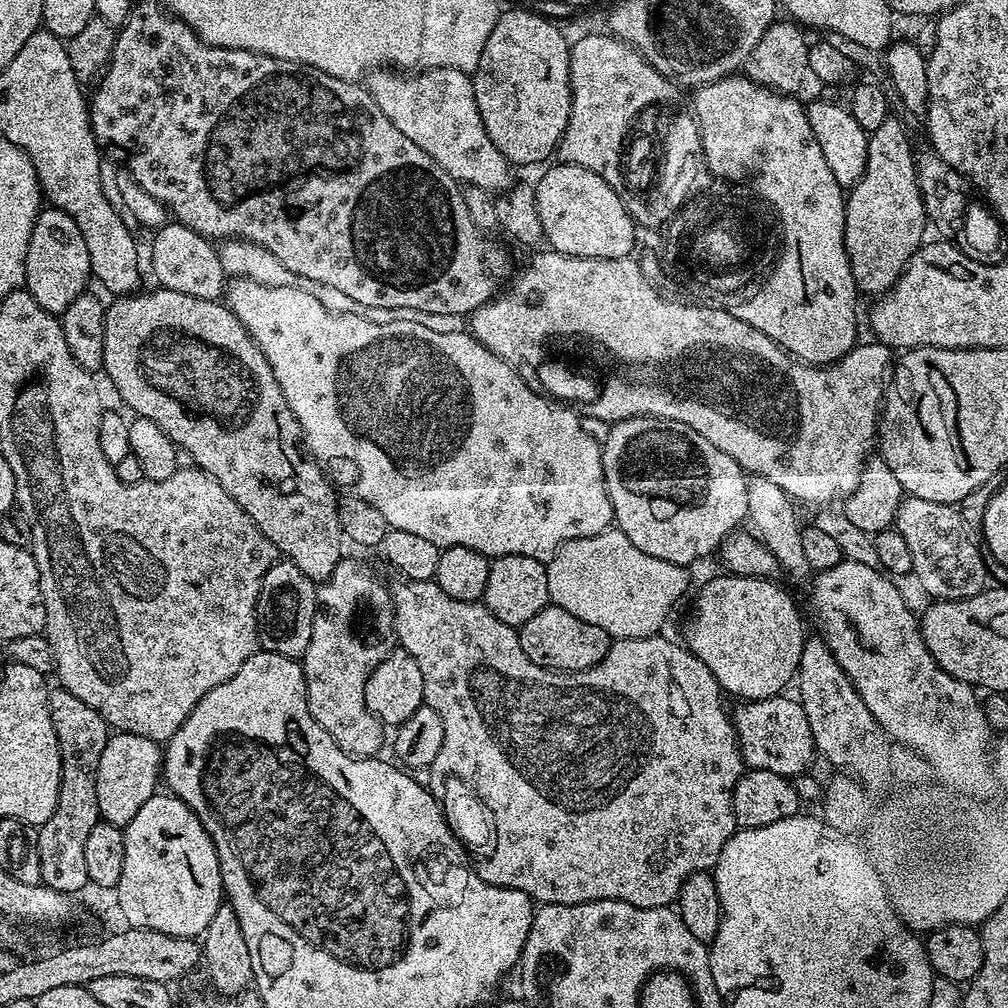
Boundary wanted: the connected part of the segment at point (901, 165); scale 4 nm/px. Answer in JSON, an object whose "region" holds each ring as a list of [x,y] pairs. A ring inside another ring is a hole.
{"region":[[[890,114],[878,130],[868,138],[866,150],[866,170],[862,178],[847,193],[844,202],[844,245],[854,274],[854,282],[861,293],[876,292],[883,294],[894,286],[894,282],[908,265],[908,260],[921,247],[925,239],[926,217],[923,198],[920,196],[919,182],[916,178],[916,159],[912,144],[903,126]]]}

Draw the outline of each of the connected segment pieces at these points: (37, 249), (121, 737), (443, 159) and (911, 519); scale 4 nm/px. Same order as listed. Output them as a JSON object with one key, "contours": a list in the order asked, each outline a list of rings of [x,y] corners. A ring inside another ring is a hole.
{"contours":[[[[48,206],[36,217],[36,225],[30,238],[30,246],[26,250],[26,271],[24,284],[27,292],[47,312],[63,314],[74,302],[74,298],[85,295],[84,288],[90,284],[92,267],[90,254],[86,254],[86,241],[82,238],[82,230],[64,212]]],[[[116,732],[109,735],[106,750],[102,750],[102,754],[98,758],[98,810],[100,811],[100,819],[121,826],[130,823],[134,814],[138,814],[138,810],[142,810],[142,806],[146,806],[149,798],[157,795],[156,783],[159,785],[161,780],[162,748],[157,741],[142,738],[138,734],[130,734],[129,732]]],[[[430,68],[419,74],[405,74],[400,70],[373,70],[367,73],[366,87],[378,110],[382,110],[382,114],[386,114],[386,118],[390,118],[390,122],[394,122],[394,126],[398,126],[398,130],[402,130],[402,134],[414,142],[414,146],[426,150],[426,154],[430,154],[430,158],[434,158],[434,162],[438,162],[438,166],[442,166],[442,170],[446,170],[453,180],[473,184],[489,194],[503,193],[509,187],[509,162],[497,150],[494,142],[490,142],[482,126],[469,73],[457,68]]],[[[905,495],[896,511],[895,529],[906,538],[912,572],[920,584],[937,600],[965,600],[983,592],[989,583],[990,568],[980,557],[981,545],[968,533],[961,509],[954,504],[926,502],[926,498]],[[980,547],[980,548],[979,548]],[[988,580],[988,581],[987,581]]]]}

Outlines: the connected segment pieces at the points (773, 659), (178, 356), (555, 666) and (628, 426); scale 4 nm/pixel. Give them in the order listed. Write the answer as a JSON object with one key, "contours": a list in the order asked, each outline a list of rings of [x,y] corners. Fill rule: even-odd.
{"contours":[[[[723,574],[716,576],[696,596],[696,605],[692,608],[692,621],[688,624],[686,647],[695,654],[714,674],[721,689],[729,697],[741,696],[741,701],[765,700],[779,696],[788,683],[800,671],[800,659],[806,639],[804,624],[800,621],[800,612],[792,601],[792,596],[784,588],[779,588],[772,578],[762,576],[734,576]]],[[[157,287],[155,291],[141,291],[139,294],[121,296],[113,299],[111,301],[113,304],[107,305],[104,314],[106,334],[104,335],[103,375],[106,374],[112,379],[117,394],[124,399],[125,406],[123,405],[123,407],[125,409],[133,408],[133,413],[136,416],[145,416],[150,418],[152,422],[158,422],[158,426],[162,426],[162,430],[174,441],[177,449],[183,450],[185,453],[188,451],[192,455],[191,463],[195,467],[201,468],[202,471],[209,472],[232,495],[234,500],[250,514],[250,518],[266,534],[266,538],[270,538],[270,542],[276,547],[277,553],[283,554],[291,560],[294,566],[298,566],[298,570],[302,570],[302,574],[306,574],[306,578],[310,578],[318,586],[323,584],[324,581],[332,577],[334,570],[339,566],[342,559],[342,553],[340,553],[342,533],[338,522],[338,510],[336,509],[338,496],[328,477],[324,475],[324,471],[316,465],[315,460],[306,451],[306,445],[300,431],[300,423],[294,418],[294,410],[290,410],[290,406],[270,370],[266,358],[248,336],[248,331],[240,325],[240,319],[228,309],[227,303],[220,300],[194,298],[194,294],[178,294],[178,290],[170,290],[169,288]]],[[[549,603],[548,607],[538,610],[530,622],[518,629],[520,645],[526,650],[526,658],[543,668],[552,668],[555,672],[581,672],[598,663],[606,653],[610,637],[602,626],[592,626],[574,618],[570,610],[562,610],[557,604]]],[[[631,416],[625,420],[615,421],[608,429],[608,436],[602,441],[600,453],[602,454],[604,485],[612,503],[615,527],[622,534],[626,534],[626,538],[630,538],[630,542],[634,542],[634,546],[638,546],[638,550],[642,550],[642,554],[662,558],[662,562],[692,566],[695,560],[700,560],[703,556],[710,555],[711,552],[713,555],[723,544],[724,539],[743,525],[740,523],[745,523],[748,514],[746,494],[748,493],[749,477],[740,464],[734,462],[734,458],[730,458],[730,454],[722,454],[722,450],[718,450],[718,446],[714,446],[714,442],[702,438],[702,434],[698,434],[698,430],[690,430],[690,426],[686,426],[686,422],[674,422],[657,416]]]]}

